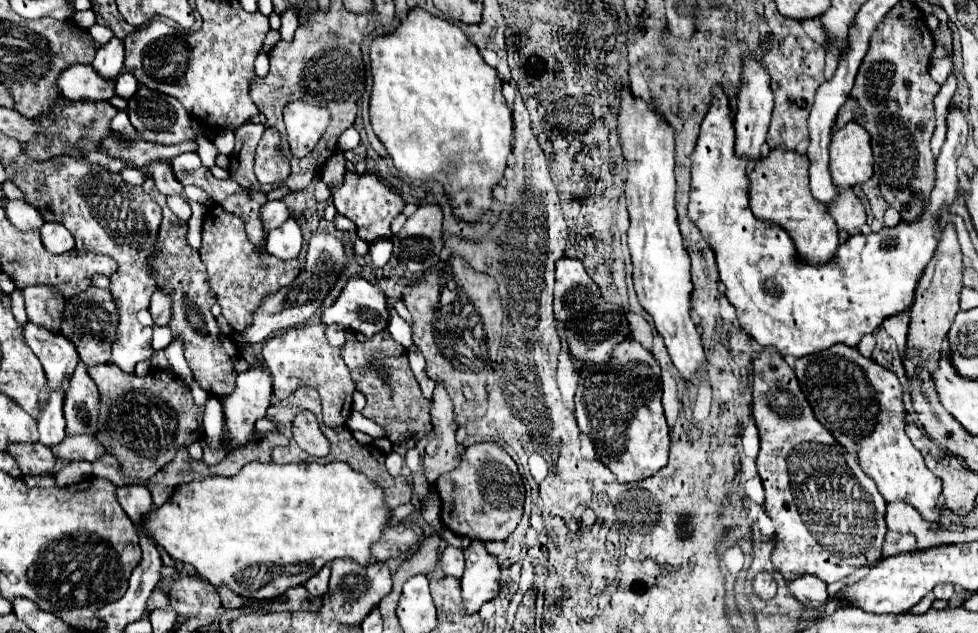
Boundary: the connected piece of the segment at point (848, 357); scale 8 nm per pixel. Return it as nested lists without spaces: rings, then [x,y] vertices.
[[[835,344],[819,354],[799,358],[795,374],[815,418],[819,418],[847,452],[859,456],[863,472],[875,480],[879,494],[887,502],[903,500],[911,504],[929,528],[937,530],[943,510],[939,504],[941,480],[927,470],[921,452],[915,450],[905,432],[907,410],[903,404],[903,386],[897,376],[845,344]]]

